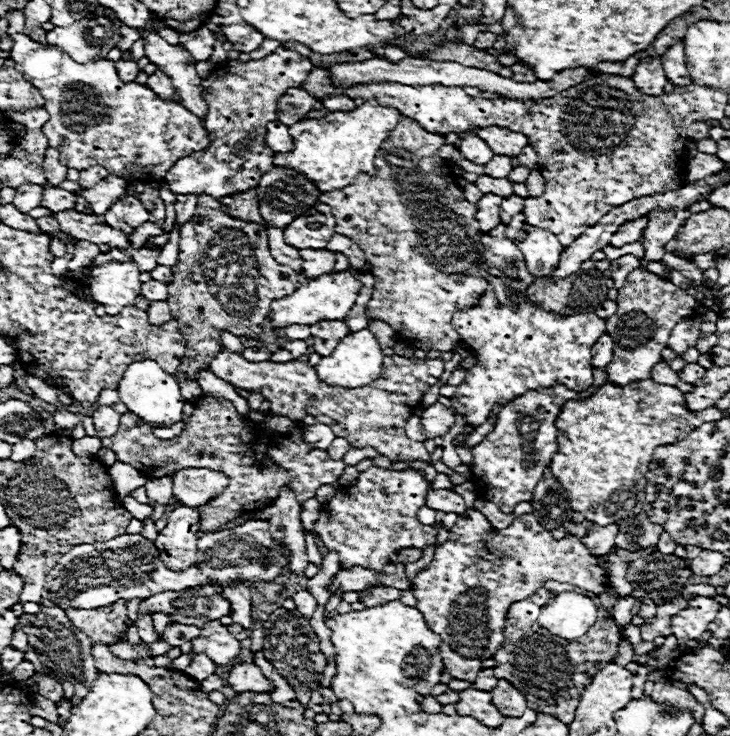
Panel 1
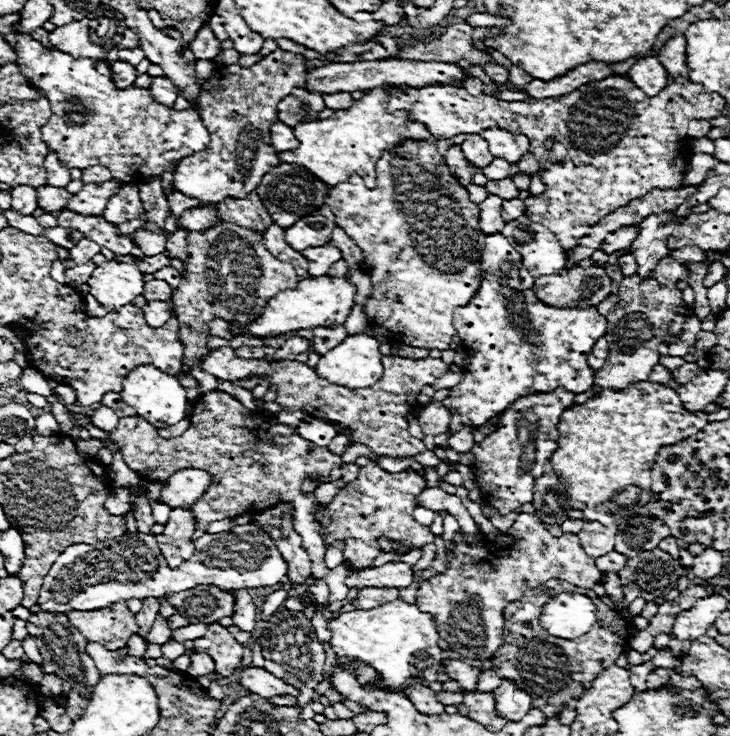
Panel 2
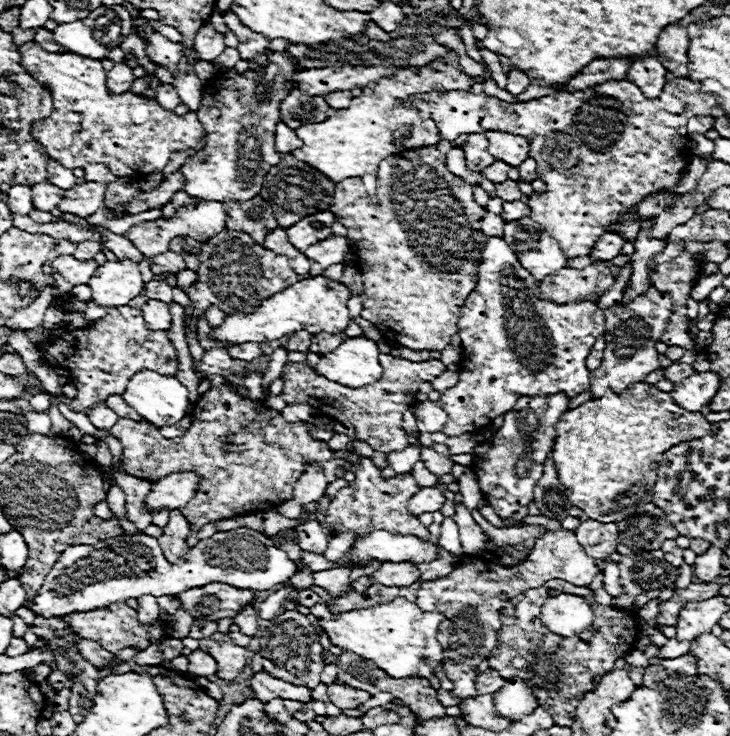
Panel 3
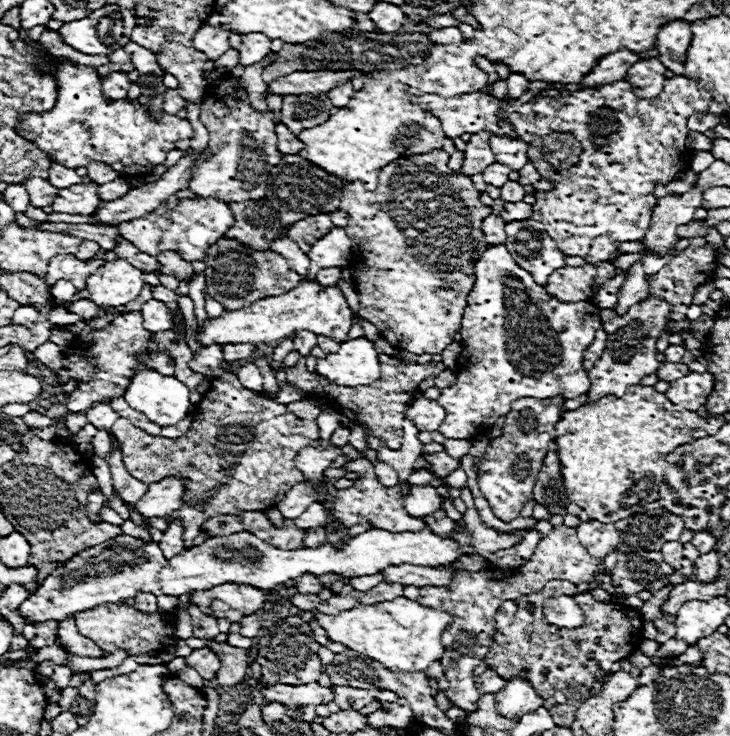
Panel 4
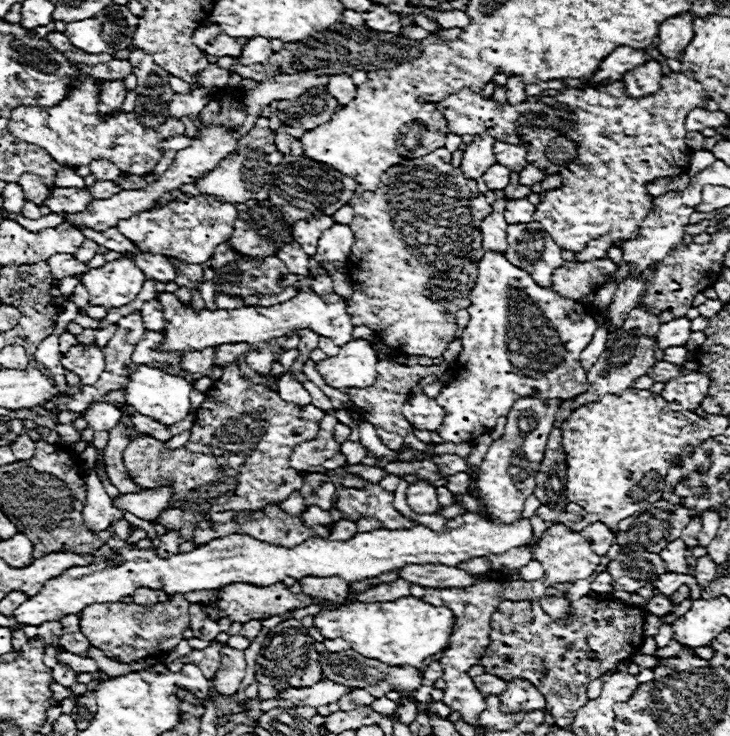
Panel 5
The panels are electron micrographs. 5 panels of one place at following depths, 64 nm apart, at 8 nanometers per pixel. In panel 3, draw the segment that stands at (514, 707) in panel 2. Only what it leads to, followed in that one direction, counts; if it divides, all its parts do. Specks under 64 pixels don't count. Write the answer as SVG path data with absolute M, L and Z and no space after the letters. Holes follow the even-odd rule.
M506 680L506 684L494 692L494 708L496 714L502 714L504 718L520 720L524 714L530 714L538 706L538 700L534 698L530 686L522 680Z

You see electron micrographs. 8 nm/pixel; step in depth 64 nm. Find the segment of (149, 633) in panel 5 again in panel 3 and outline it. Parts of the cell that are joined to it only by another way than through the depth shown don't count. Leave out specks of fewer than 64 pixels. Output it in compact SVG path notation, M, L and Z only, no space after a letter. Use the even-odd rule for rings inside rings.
M126 602L90 610L90 614L68 614L68 622L76 634L102 644L104 650L114 654L128 646L144 650L150 644L150 626L142 626L136 618L136 610L126 606Z

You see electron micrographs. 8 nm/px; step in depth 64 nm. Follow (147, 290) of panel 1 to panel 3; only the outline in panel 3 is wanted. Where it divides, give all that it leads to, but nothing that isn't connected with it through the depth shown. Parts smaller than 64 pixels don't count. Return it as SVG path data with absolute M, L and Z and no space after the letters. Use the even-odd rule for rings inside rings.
M162 280L146 282L146 296L149 299L161 300L168 304L168 302L172 302L172 287Z

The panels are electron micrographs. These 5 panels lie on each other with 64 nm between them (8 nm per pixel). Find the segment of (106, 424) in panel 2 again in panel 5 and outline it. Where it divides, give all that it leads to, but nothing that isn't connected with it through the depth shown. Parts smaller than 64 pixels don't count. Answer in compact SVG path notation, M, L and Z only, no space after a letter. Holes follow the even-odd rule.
M96 402L94 406L90 406L86 412L84 412L84 418L88 422L88 426L96 432L100 430L112 430L120 418L122 418L122 412L114 406L114 404L108 404L108 402Z

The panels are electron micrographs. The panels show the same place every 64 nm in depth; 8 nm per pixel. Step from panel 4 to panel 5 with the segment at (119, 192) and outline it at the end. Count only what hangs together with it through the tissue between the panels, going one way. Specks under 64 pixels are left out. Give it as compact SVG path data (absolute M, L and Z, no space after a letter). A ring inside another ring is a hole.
M96 182L94 186L90 186L90 192L94 198L110 198L120 192L120 186L114 182Z

